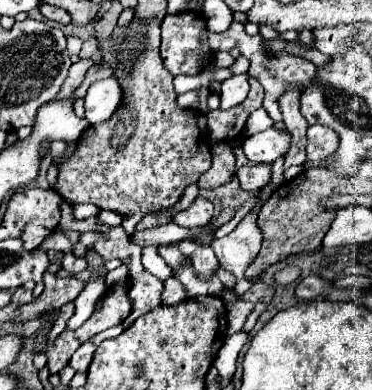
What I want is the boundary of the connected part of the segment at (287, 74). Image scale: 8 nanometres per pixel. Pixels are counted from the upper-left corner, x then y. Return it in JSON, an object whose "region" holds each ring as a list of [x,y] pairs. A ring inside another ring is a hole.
{"region":[[[232,21],[232,25],[224,31],[224,33],[208,33],[208,43],[214,51],[230,51],[232,47],[238,47],[240,53],[244,57],[250,59],[250,71],[254,71],[252,77],[256,77],[264,91],[266,91],[266,97],[264,97],[264,109],[268,111],[268,115],[280,123],[282,121],[282,113],[278,109],[278,97],[282,95],[282,91],[286,89],[286,85],[294,85],[298,89],[302,89],[302,85],[310,83],[316,75],[316,65],[308,59],[302,59],[302,57],[296,57],[296,55],[290,55],[286,51],[280,51],[280,53],[270,53],[266,51],[264,43],[266,39],[262,35],[256,35],[256,37],[250,37],[246,31],[244,31],[244,25],[240,21]]]}

